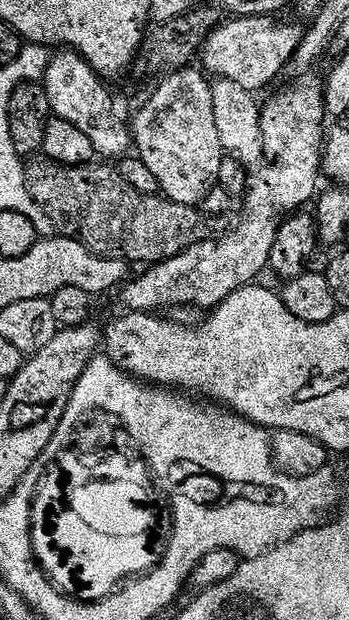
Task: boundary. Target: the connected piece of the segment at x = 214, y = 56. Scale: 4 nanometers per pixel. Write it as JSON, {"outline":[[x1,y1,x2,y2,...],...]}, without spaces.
{"outline":[[267,16,235,17,223,23,206,38,200,51,201,65,209,74,236,84,250,93,268,85,297,55,302,43,303,27]]}

